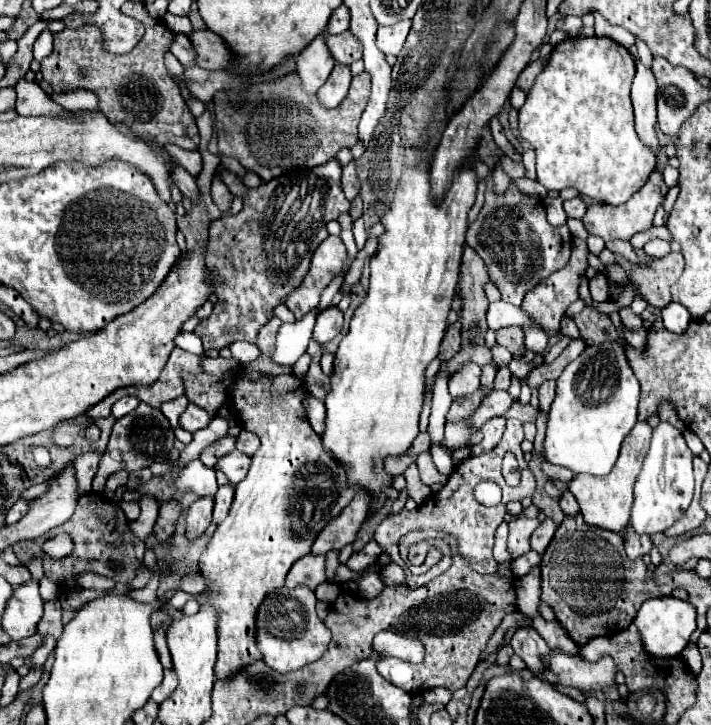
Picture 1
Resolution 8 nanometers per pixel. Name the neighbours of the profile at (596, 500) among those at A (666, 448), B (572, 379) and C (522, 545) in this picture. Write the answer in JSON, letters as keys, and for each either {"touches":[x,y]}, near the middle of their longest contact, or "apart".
{"A":{"touches":[637,477]},"B":{"touches":[615,461]},"C":"apart"}

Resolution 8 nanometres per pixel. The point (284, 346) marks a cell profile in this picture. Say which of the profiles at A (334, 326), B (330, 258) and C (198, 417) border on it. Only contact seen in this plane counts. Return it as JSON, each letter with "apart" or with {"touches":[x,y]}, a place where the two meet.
{"A":{"touches":[314,326]},"B":{"touches":[305,313]},"C":"apart"}

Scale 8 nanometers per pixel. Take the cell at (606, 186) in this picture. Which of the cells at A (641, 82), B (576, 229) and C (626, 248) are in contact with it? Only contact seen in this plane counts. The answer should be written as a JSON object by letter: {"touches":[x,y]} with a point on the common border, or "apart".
{"A":{"touches":[634,116]},"B":"apart","C":"apart"}

